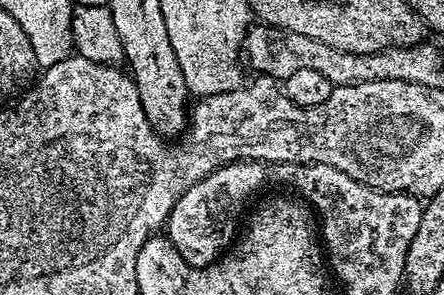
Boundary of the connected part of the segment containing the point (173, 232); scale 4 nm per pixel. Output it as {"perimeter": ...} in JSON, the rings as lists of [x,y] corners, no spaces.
{"perimeter":[[[254,160],[229,162],[212,170],[209,176],[193,184],[181,195],[167,217],[165,237],[173,244],[173,248],[177,248],[177,252],[181,252],[189,265],[211,265],[236,241],[237,231],[240,229],[239,217],[242,216],[251,194],[262,188],[267,170],[264,163]]]}

